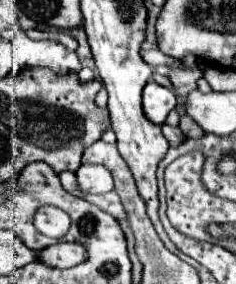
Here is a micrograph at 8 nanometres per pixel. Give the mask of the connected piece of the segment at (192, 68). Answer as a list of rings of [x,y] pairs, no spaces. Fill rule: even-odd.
[[[196,59],[190,61],[182,61],[182,67],[168,67],[168,65],[159,65],[154,67],[154,72],[166,75],[174,87],[174,95],[176,95],[176,109],[180,115],[186,113],[186,95],[198,89],[198,79],[204,75],[204,71],[200,69],[200,65],[196,63]]]

